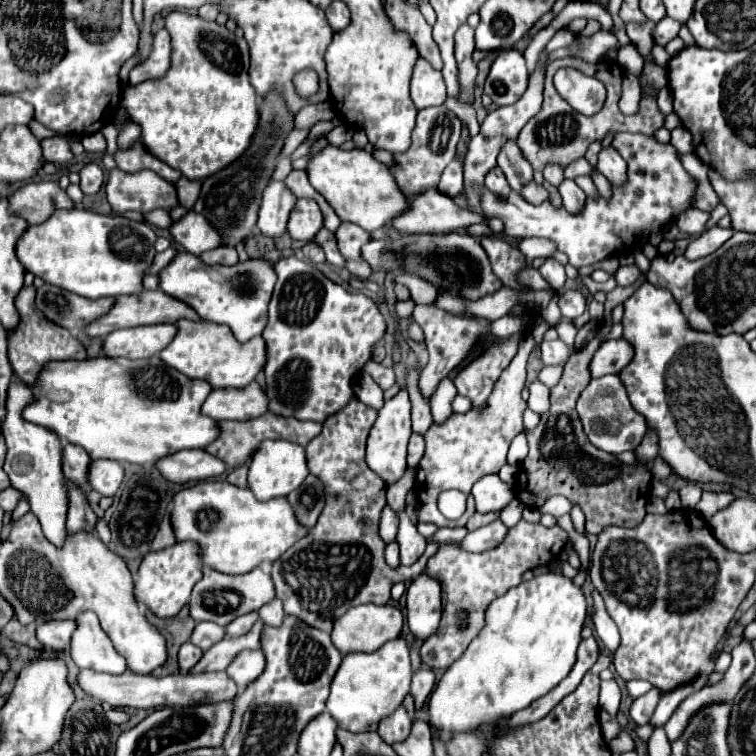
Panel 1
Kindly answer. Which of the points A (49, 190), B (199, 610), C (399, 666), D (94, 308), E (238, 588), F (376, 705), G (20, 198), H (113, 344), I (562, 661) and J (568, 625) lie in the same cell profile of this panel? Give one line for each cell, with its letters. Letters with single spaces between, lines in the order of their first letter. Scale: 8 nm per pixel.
A G
B E
C F
D
H
I J

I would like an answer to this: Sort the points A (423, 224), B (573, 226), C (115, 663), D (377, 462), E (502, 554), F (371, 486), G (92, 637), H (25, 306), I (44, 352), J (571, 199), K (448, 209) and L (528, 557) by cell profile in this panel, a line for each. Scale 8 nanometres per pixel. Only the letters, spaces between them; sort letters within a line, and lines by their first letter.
A K
B
C G
D
E L
F
H I
J

